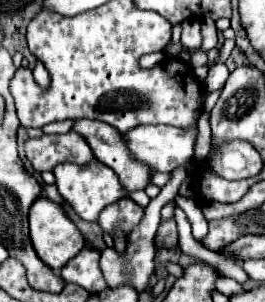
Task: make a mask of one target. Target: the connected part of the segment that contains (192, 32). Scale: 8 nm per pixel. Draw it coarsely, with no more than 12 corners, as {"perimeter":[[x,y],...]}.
{"perimeter":[[182,23],[182,45],[200,49],[200,23]]}

